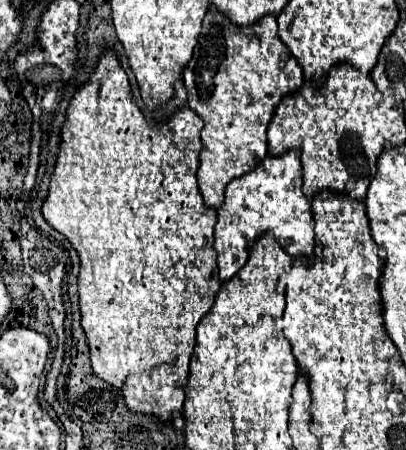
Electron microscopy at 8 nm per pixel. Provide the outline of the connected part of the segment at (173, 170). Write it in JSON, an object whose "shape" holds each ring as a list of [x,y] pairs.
{"shape":[[[105,50],[99,54],[95,70],[91,72],[89,80],[75,90],[75,94],[69,100],[67,108],[67,118],[63,122],[61,130],[61,144],[59,144],[59,154],[55,162],[55,170],[51,176],[49,184],[49,194],[41,206],[41,214],[49,226],[53,226],[59,234],[63,234],[73,248],[79,254],[79,308],[81,308],[81,326],[87,336],[89,344],[89,358],[93,372],[109,382],[111,386],[119,388],[121,394],[125,396],[127,406],[133,412],[145,412],[145,414],[155,414],[161,420],[169,420],[173,410],[183,408],[183,384],[187,382],[189,376],[189,358],[195,348],[195,328],[199,320],[211,310],[215,292],[221,288],[219,280],[219,268],[217,268],[217,252],[213,248],[213,226],[217,222],[217,210],[207,208],[203,202],[203,196],[197,186],[197,168],[199,168],[199,152],[201,152],[201,142],[199,142],[199,132],[203,128],[203,120],[189,108],[181,106],[167,122],[149,122],[141,108],[135,104],[133,94],[131,94],[131,84],[121,68],[117,56],[111,50]]]}

